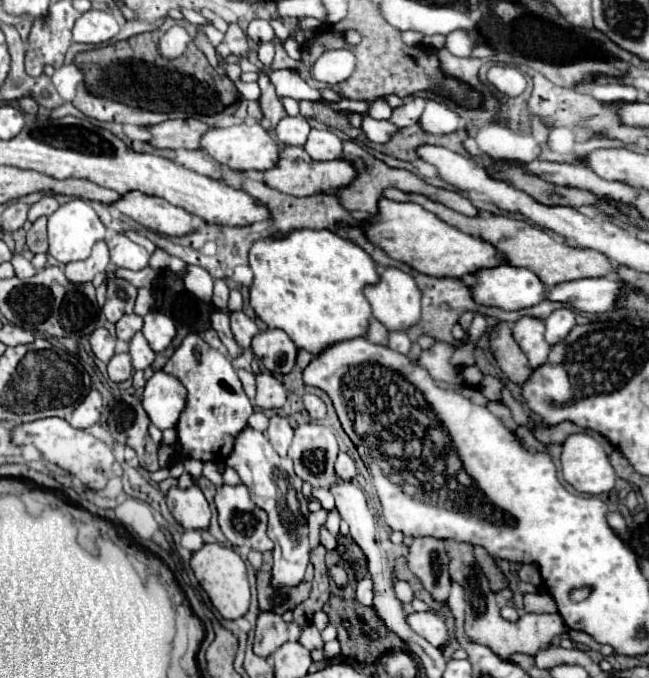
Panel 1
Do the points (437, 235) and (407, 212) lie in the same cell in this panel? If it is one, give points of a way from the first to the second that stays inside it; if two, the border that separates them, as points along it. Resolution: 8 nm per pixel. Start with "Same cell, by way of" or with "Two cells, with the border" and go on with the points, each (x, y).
Same cell, by way of (424, 221)

